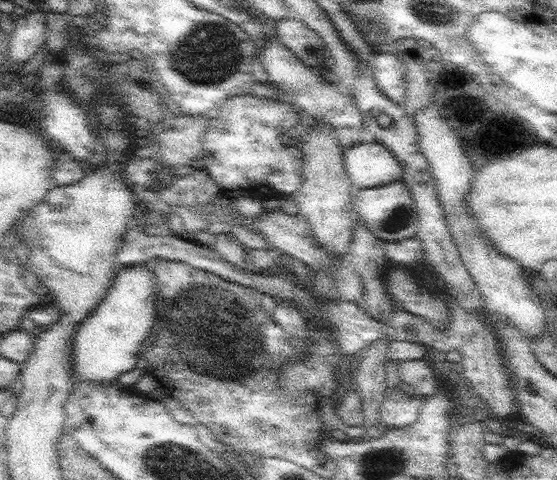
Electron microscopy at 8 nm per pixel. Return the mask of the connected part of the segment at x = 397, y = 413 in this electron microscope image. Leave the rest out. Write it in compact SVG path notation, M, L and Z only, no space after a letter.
M402 388L385 389L385 399L381 403L380 426L383 428L407 427L417 421L424 398L407 393Z

